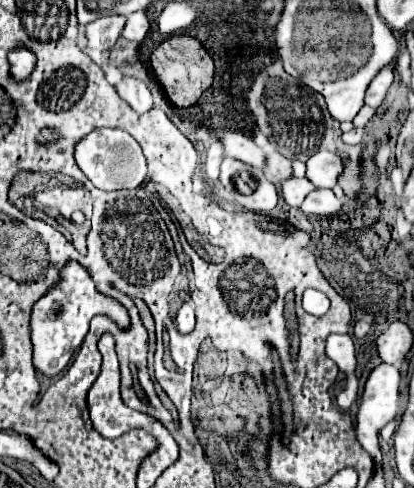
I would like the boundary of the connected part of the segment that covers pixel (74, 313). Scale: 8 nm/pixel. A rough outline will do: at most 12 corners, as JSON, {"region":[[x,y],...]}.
{"region":[[69,259],[31,307],[35,369],[65,370],[91,317],[127,309]]}

